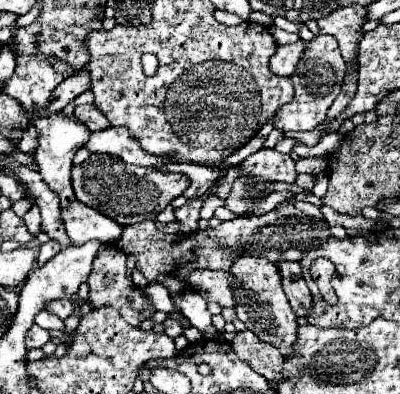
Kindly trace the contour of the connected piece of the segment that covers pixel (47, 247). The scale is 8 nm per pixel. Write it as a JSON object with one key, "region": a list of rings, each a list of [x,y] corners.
{"region":[[[50,240],[50,242],[42,244],[42,246],[40,246],[40,254],[38,254],[38,264],[36,264],[36,266],[46,264],[46,260],[54,258],[54,256],[60,252],[60,248],[62,248],[62,246],[60,246],[58,242],[54,242],[54,240]]]}

